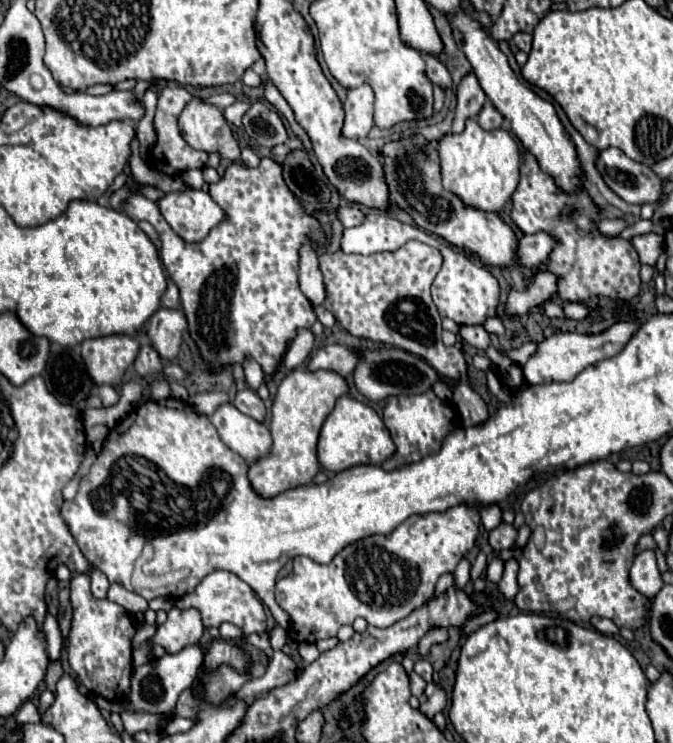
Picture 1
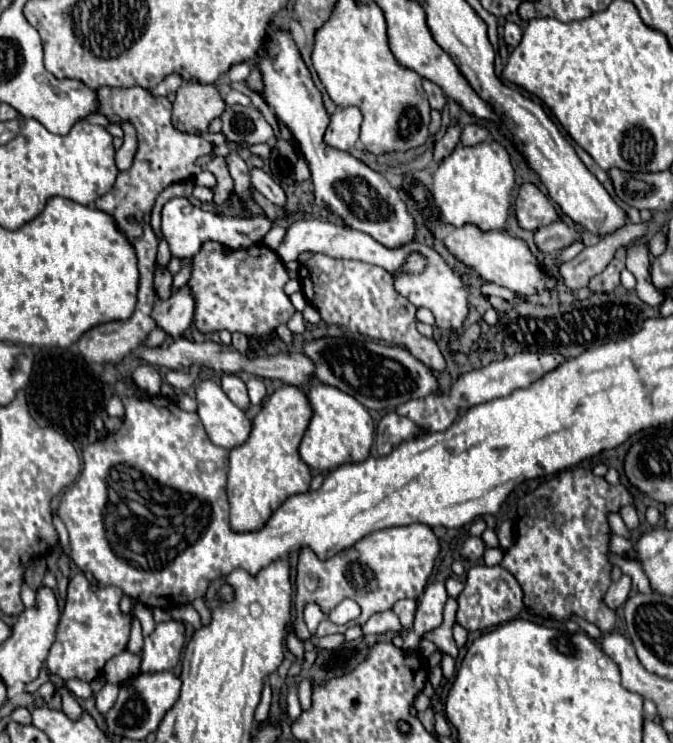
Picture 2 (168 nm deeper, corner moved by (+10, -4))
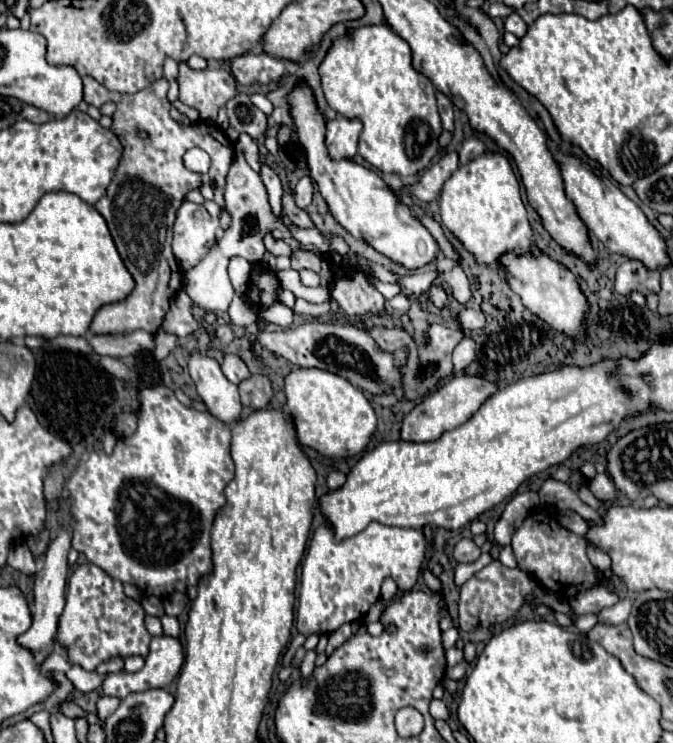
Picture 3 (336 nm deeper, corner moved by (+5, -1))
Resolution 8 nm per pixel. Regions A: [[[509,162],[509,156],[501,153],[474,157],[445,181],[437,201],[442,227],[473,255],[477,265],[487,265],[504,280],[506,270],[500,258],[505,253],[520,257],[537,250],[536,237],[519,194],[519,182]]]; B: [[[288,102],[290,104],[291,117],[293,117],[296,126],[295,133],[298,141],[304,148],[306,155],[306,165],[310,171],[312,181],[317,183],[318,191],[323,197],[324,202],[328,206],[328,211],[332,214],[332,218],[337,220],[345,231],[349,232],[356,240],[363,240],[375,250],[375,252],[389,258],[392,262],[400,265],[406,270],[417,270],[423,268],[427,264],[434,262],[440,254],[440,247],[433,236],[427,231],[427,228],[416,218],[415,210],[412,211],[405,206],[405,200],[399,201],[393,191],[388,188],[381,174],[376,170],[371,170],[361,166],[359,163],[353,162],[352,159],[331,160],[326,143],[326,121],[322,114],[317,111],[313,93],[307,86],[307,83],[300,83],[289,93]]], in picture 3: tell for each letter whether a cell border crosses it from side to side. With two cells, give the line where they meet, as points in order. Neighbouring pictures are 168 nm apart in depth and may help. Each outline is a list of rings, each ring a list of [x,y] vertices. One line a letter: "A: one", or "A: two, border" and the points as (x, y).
A: one
B: one

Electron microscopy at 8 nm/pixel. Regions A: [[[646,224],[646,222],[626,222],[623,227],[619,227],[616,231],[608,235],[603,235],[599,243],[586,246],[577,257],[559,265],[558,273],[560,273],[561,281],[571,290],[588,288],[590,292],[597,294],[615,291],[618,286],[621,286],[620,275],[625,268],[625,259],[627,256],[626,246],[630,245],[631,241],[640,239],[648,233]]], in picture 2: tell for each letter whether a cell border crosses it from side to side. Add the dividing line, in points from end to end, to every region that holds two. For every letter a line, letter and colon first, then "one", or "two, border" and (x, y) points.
A: two, border (625, 248), (620, 246), (614, 252), (611, 261), (588, 281), (587, 287)

